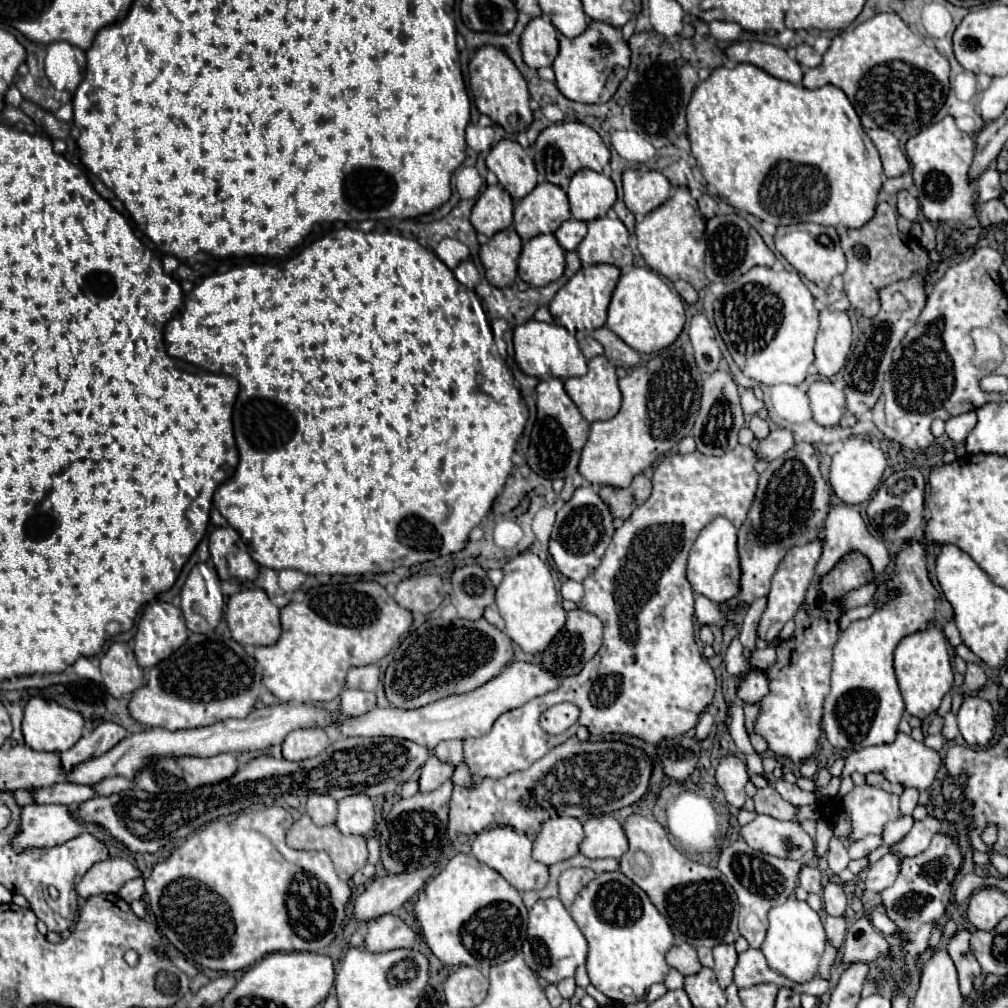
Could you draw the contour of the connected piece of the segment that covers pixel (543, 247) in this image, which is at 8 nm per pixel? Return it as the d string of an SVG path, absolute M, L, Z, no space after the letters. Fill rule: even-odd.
M553 234L531 238L519 258L519 278L533 286L547 286L563 276L565 252Z

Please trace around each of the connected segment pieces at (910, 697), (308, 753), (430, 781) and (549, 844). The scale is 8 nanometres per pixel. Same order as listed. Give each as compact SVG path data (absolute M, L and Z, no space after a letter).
M929 628L903 638L895 650L895 674L905 700L905 710L918 718L935 712L943 696L953 688L953 668L947 640L939 628Z
M323 728L293 730L283 742L285 760L307 760L321 754L329 746L329 738Z
M429 756L429 760L419 770L419 792L427 794L435 788L439 788L445 780L449 780L453 774L453 766L439 762L435 756Z
M553 818L543 822L533 842L533 858L545 866L573 858L583 842L583 826L577 818Z

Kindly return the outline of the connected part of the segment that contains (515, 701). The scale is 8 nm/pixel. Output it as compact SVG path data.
M513 662L509 664L501 674L497 674L491 682L479 686L473 692L449 696L443 700L437 700L433 704L427 704L417 710L395 710L395 708L373 708L365 716L349 718L345 720L339 730L345 736L395 736L413 740L417 744L423 744L433 752L433 748L441 740L455 740L455 738L467 738L467 736L485 736L493 722L507 710L519 708L525 702L543 696L547 692L557 690L561 684L561 678L557 674L551 674L539 664L531 662Z

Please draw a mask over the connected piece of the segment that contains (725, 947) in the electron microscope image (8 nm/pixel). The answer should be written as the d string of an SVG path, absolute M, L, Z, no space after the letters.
M719 944L713 948L715 956L715 974L721 988L727 988L733 982L733 968L737 964L737 952L733 944Z

